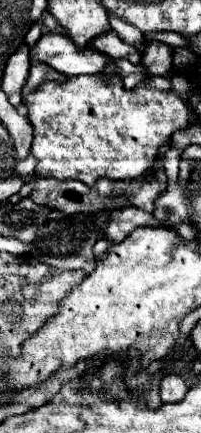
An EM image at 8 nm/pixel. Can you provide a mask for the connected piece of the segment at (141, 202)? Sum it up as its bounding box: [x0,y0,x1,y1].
[32,173,164,215]

